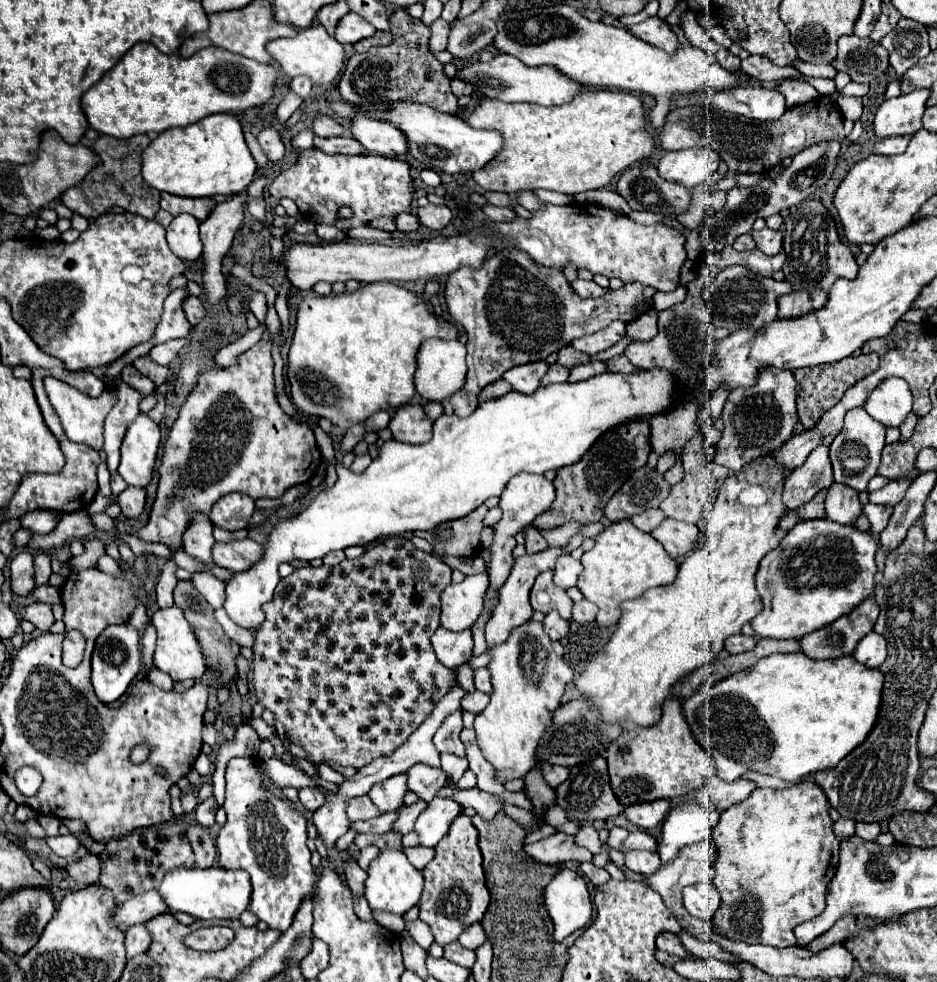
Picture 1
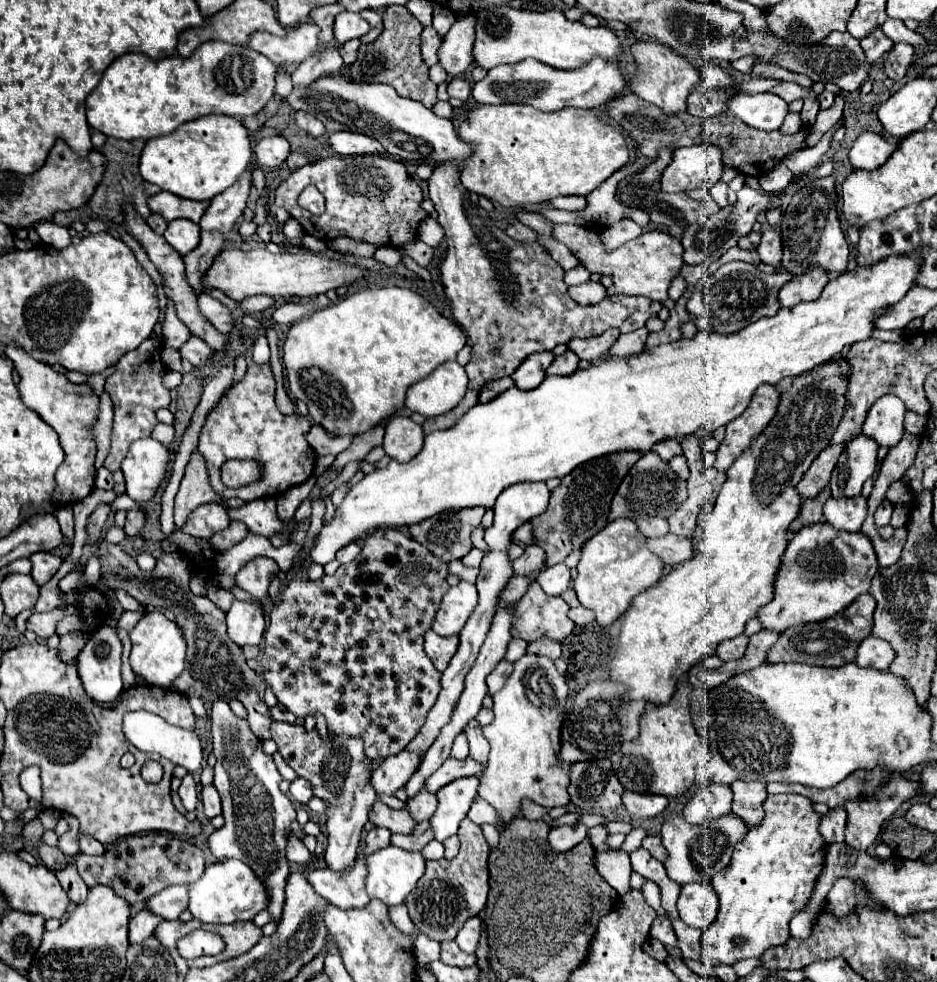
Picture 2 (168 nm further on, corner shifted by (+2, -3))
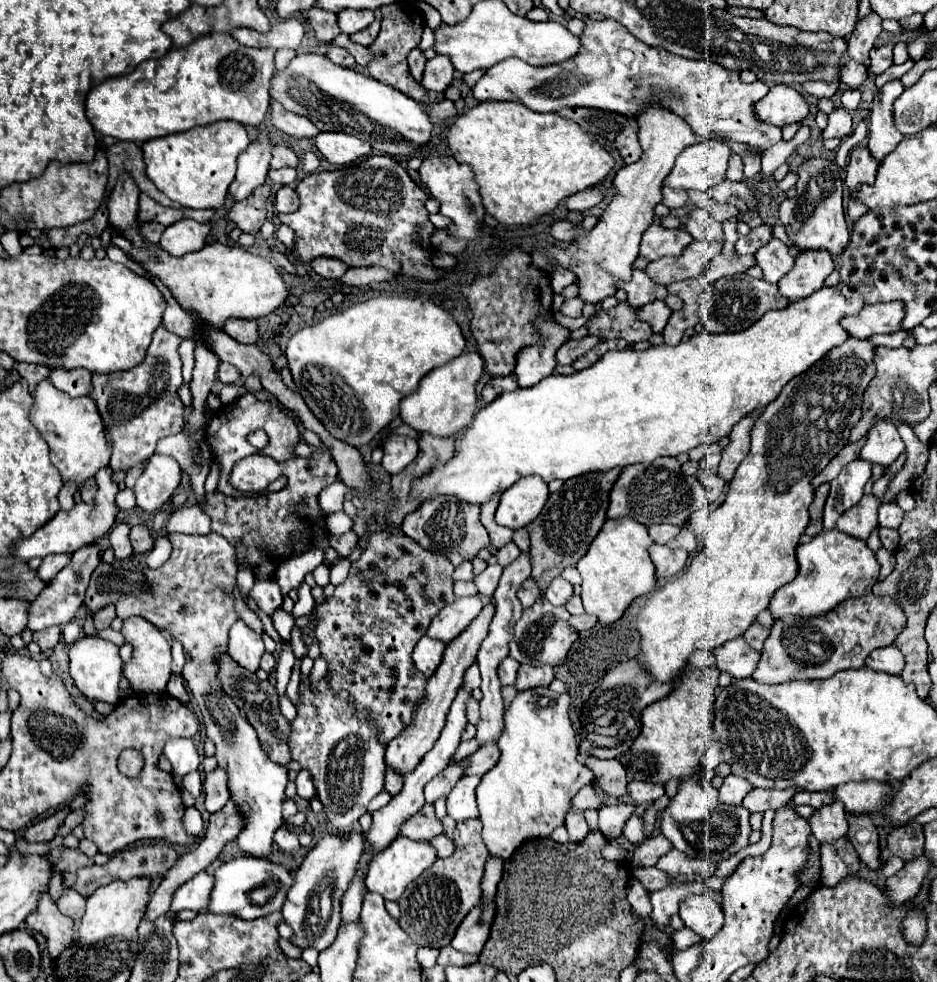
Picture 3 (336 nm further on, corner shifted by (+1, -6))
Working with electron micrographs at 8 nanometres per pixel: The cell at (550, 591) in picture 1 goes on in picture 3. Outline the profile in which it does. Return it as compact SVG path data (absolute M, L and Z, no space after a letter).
M538 597L536 603L524 609L520 621L514 625L514 637L510 641L510 655L520 663L530 665L558 665L578 639L578 631L568 625L570 613L566 607L554 607L546 597Z

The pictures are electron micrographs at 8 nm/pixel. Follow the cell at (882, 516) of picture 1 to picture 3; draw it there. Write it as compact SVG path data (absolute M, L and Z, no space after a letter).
M886 503L886 505L880 505L880 509L878 509L878 525L880 527L898 529L902 517L904 517L904 511L896 503Z

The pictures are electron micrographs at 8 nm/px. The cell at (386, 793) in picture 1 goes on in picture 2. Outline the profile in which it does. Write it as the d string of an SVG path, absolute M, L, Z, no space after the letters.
M401 750L395 756L381 758L371 778L377 794L395 794L399 788L403 788L417 770L419 762L419 754L411 754L411 750Z

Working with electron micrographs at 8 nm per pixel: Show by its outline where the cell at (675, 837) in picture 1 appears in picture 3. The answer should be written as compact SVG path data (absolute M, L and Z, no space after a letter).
M730 773L718 789L718 801L722 805L740 805L750 789L752 785L748 785L748 781Z

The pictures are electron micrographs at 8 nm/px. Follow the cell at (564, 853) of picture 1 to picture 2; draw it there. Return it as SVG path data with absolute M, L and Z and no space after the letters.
M581 822L565 824L565 826L551 828L549 844L557 852L567 852L567 850L575 848L585 836L587 836L587 826L585 824L581 824Z

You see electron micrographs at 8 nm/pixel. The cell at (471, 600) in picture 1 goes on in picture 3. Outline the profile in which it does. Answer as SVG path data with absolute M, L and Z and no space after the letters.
M478 595L474 597L456 597L454 603L446 605L430 623L428 635L434 639L442 639L450 643L456 639L474 617L478 617L482 609L482 601Z

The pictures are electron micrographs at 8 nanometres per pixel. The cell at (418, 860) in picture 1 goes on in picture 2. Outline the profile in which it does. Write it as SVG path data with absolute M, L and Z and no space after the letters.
M431 840L423 850L421 854L425 856L425 860L439 860L443 858L443 844L439 844L437 840Z

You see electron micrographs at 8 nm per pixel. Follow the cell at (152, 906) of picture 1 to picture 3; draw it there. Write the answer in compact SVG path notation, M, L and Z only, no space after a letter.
M200 871L190 881L180 885L172 895L170 911L178 913L184 909L192 909L196 913L204 911L204 905L208 905L208 893L212 891L212 875L208 871Z

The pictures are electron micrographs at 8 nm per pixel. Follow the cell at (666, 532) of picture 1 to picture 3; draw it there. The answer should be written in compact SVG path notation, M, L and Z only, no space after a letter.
M652 545L648 549L648 553L656 565L656 577L660 577L660 579L680 573L686 565L686 559L688 559L688 551L670 549L668 545Z

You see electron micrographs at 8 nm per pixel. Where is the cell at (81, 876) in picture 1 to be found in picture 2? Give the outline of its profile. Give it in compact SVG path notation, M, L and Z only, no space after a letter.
M69 864L65 870L59 870L59 872L55 872L55 874L57 874L57 880L61 882L63 890L67 892L67 896L69 896L69 900L71 900L73 904L79 904L79 902L83 902L83 900L87 898L87 886L85 886L85 882L79 878L77 868L75 868L73 864Z

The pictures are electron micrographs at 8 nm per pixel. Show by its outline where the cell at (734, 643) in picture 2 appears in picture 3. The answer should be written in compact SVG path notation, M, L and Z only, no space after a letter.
M744 637L730 639L724 645L720 645L716 651L716 665L720 671L730 673L736 679L750 677L756 671L756 665L760 661L760 653L754 651Z

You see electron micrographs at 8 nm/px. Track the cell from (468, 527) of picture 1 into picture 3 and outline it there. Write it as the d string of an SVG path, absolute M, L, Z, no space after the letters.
M438 497L436 501L426 501L414 513L404 517L402 531L424 549L448 557L452 565L460 565L466 559L472 561L482 547L490 547L488 531L480 523L480 507L468 505L456 497Z

